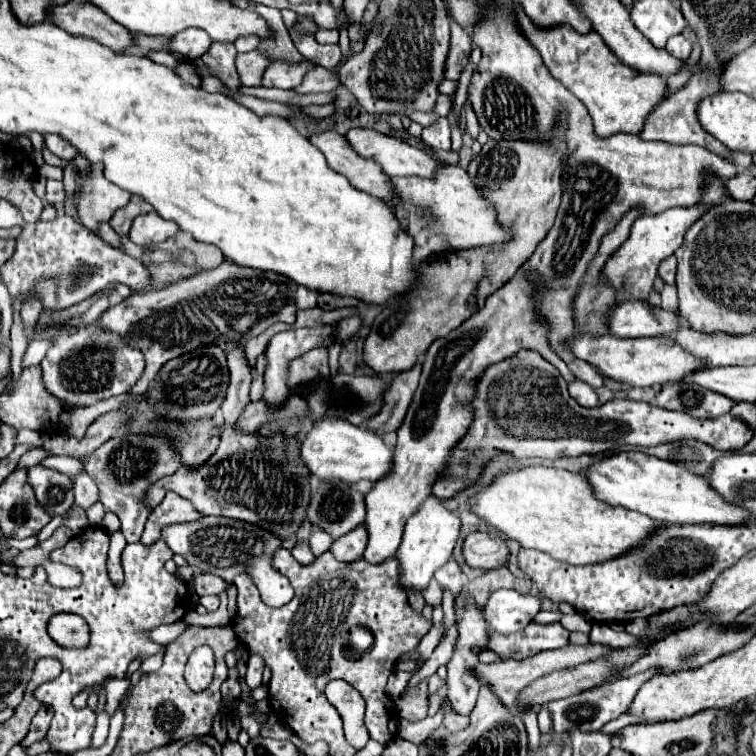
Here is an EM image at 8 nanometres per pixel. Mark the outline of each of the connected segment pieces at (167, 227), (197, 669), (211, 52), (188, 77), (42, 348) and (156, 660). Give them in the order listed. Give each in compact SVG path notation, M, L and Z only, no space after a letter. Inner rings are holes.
M150 211L150 213L138 215L134 219L132 229L130 229L128 235L135 244L145 246L158 241L166 241L176 231L178 231L176 223L164 221L164 219L160 219L160 215Z
M201 646L188 658L186 683L192 691L202 691L210 685L215 671L215 658L209 646Z
M212 43L210 49L200 57L210 71L228 87L228 89L238 89L240 77L236 71L236 47L232 43Z
M182 59L182 61L180 61L180 65L178 65L178 69L176 69L176 73L178 73L184 81L194 83L194 85L200 85L200 77L198 77L196 67L194 67L194 63L192 63L192 61Z
M38 337L38 339L32 339L26 353L24 353L24 363L22 367L28 367L28 365L38 365L44 359L44 355L48 353L48 349L52 347L54 341L50 341L50 337Z
M162 649L156 655L148 657L141 664L141 669L144 673L149 673L158 670L163 664L164 650Z

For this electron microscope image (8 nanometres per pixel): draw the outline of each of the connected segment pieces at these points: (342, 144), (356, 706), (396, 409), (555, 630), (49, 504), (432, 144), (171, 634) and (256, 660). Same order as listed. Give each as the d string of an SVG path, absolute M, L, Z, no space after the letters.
M328 129L312 133L308 139L314 147L318 147L324 153L328 167L342 173L352 187L378 199L386 199L392 195L392 185L388 183L388 177L380 173L380 167L372 159L356 155L356 151L348 147L344 135L340 135L334 129Z
M332 681L326 687L326 697L344 719L346 739L352 745L356 745L356 749L362 749L368 741L368 733L362 721L364 719L364 699L360 697L360 693L354 687L346 685L344 681Z
M424 357L418 359L418 363L402 373L396 373L388 385L386 397L384 397L384 407L380 409L378 415L374 415L368 421L368 429L386 429L386 431L396 431L408 411L408 405L414 397L414 391L418 389L418 379L422 373L422 361Z
M530 623L530 627L526 627L524 631L512 635L496 635L494 631L488 631L488 635L488 647L506 659L524 659L540 651L558 649L568 645L570 639L570 631L560 623Z
M36 465L34 469L28 471L28 483L34 489L38 503L52 517L64 515L70 509L74 493L72 493L72 479L68 475Z
M440 117L434 125L426 127L422 131L422 141L430 149L440 149L440 151L450 151L450 123L446 117Z
M178 621L178 623L172 623L172 625L160 625L160 627L152 629L148 633L148 639L161 646L167 646L174 639L178 639L184 631L186 631L186 623Z
M252 653L250 661L248 661L248 671L246 671L246 683L250 689L262 685L262 673L264 673L264 659L260 653Z

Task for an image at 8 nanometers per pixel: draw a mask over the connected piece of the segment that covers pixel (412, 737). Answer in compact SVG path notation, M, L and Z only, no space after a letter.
M450 702L446 704L444 709L440 709L434 717L426 717L426 719L416 721L416 723L410 723L410 721L402 719L400 727L398 727L398 735L406 741L412 741L412 743L420 745L422 741L434 737L434 731L442 725L442 719L444 719L445 712L448 710L454 713Z

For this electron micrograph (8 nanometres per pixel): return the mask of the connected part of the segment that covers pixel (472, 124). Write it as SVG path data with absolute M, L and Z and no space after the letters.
M468 106L468 108L466 109L465 118L466 118L467 130L470 132L470 134L474 139L477 139L477 136L480 131L480 127L476 114L474 110L471 108L471 106Z

